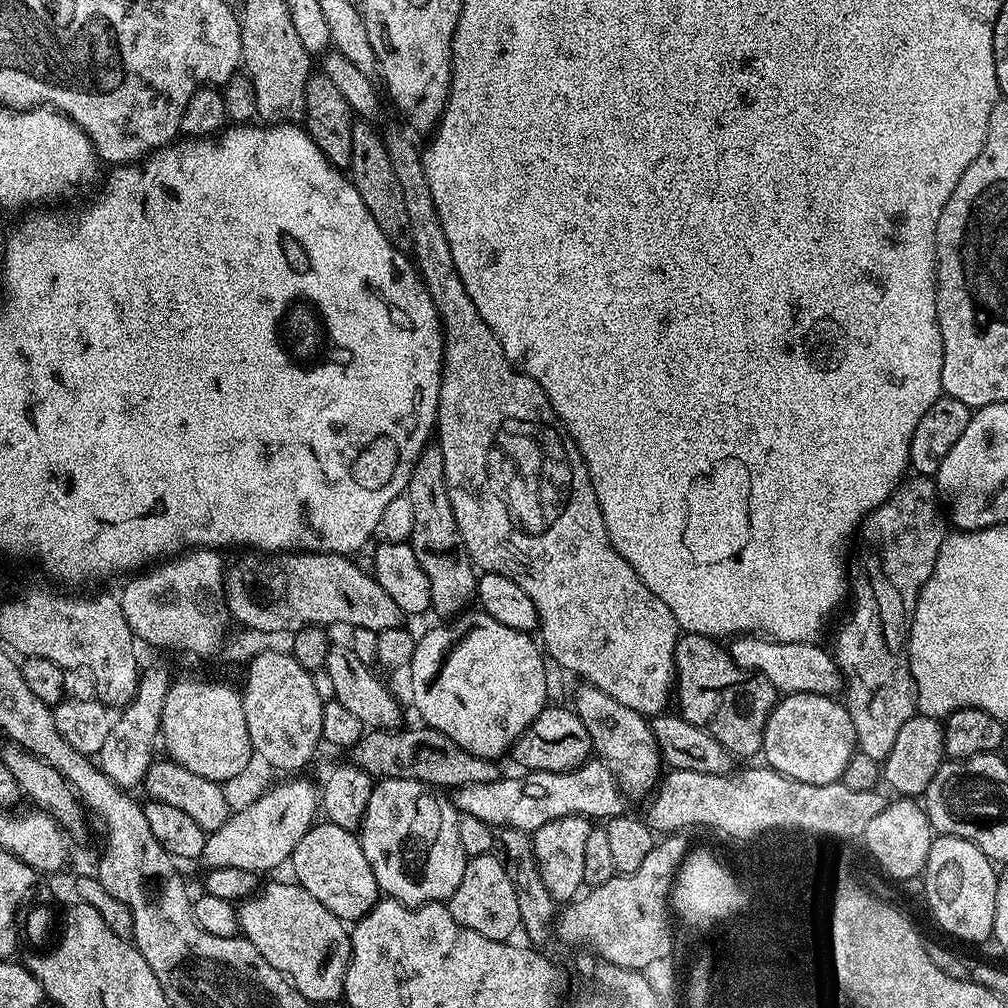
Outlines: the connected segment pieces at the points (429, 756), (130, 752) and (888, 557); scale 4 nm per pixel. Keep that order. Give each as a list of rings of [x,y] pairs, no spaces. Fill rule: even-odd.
[[[400,726],[395,730],[365,731],[364,737],[350,749],[351,763],[366,770],[374,778],[417,780],[436,790],[454,790],[478,782],[494,782],[501,779],[501,765],[497,761],[470,754],[470,750],[462,750],[458,742],[446,738],[446,734],[433,728],[404,727]]]
[[[167,655],[156,656],[158,657],[143,665],[135,698],[113,719],[102,748],[96,755],[96,764],[100,771],[125,790],[132,790],[134,786],[139,787],[144,781],[146,770],[153,762],[152,741],[157,741],[159,737],[165,695],[169,692],[169,686],[174,678],[172,664],[164,657]]]
[[[912,474],[893,487],[884,504],[865,516],[854,540],[856,557],[853,560],[851,557],[846,572],[850,581],[852,613],[836,632],[834,659],[844,678],[842,703],[848,709],[850,722],[854,724],[856,747],[862,754],[870,754],[870,758],[881,762],[886,754],[890,754],[894,738],[898,738],[898,730],[902,730],[902,725],[918,712],[916,683],[912,681],[912,671],[908,665],[908,634],[912,630],[912,616],[916,613],[920,588],[932,577],[942,542],[946,538],[944,520],[946,524],[946,512],[935,479]]]

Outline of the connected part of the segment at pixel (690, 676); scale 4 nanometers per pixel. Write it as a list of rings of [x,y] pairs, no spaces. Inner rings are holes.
[[[684,632],[677,639],[674,704],[680,707],[678,712],[683,719],[718,738],[733,757],[759,757],[764,727],[778,699],[776,687],[761,672],[738,667],[731,655],[716,644],[719,643],[713,637],[697,632]]]

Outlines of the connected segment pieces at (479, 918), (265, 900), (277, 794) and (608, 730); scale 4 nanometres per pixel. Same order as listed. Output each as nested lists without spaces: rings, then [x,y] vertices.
[[[496,854],[469,859],[462,874],[462,882],[458,882],[458,890],[454,890],[447,906],[454,922],[491,940],[511,941],[515,937],[512,935],[520,928],[518,894],[514,894],[514,882],[510,878],[505,861]]]
[[[298,883],[268,884],[262,888],[239,905],[240,932],[244,939],[256,947],[274,970],[288,977],[308,1001],[313,1004],[339,1001],[352,953],[352,938],[345,921],[326,910],[314,894]]]
[[[288,778],[285,784],[276,782],[268,786],[256,802],[245,809],[233,811],[218,830],[207,833],[199,857],[203,867],[241,868],[263,874],[279,864],[287,865],[294,846],[302,842],[302,834],[308,832],[318,816],[317,785],[296,779],[300,778]]]
[[[587,682],[577,685],[570,701],[571,707],[582,726],[586,726],[586,734],[590,734],[593,753],[612,771],[620,784],[620,791],[632,797],[655,789],[662,776],[662,757],[649,721],[630,710],[630,706],[622,706],[622,702],[610,698],[606,690],[598,690],[598,686]]]

